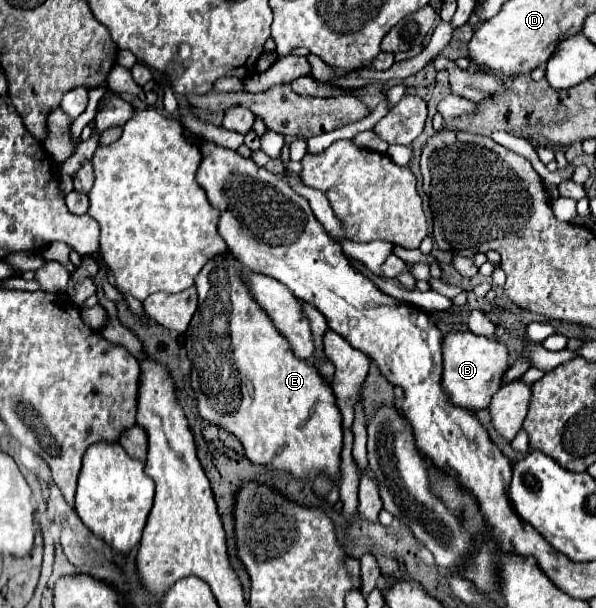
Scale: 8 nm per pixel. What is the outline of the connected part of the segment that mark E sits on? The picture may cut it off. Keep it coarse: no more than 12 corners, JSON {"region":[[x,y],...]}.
{"region":[[239,263],[195,279],[199,415],[249,461],[339,479],[341,413]]}

